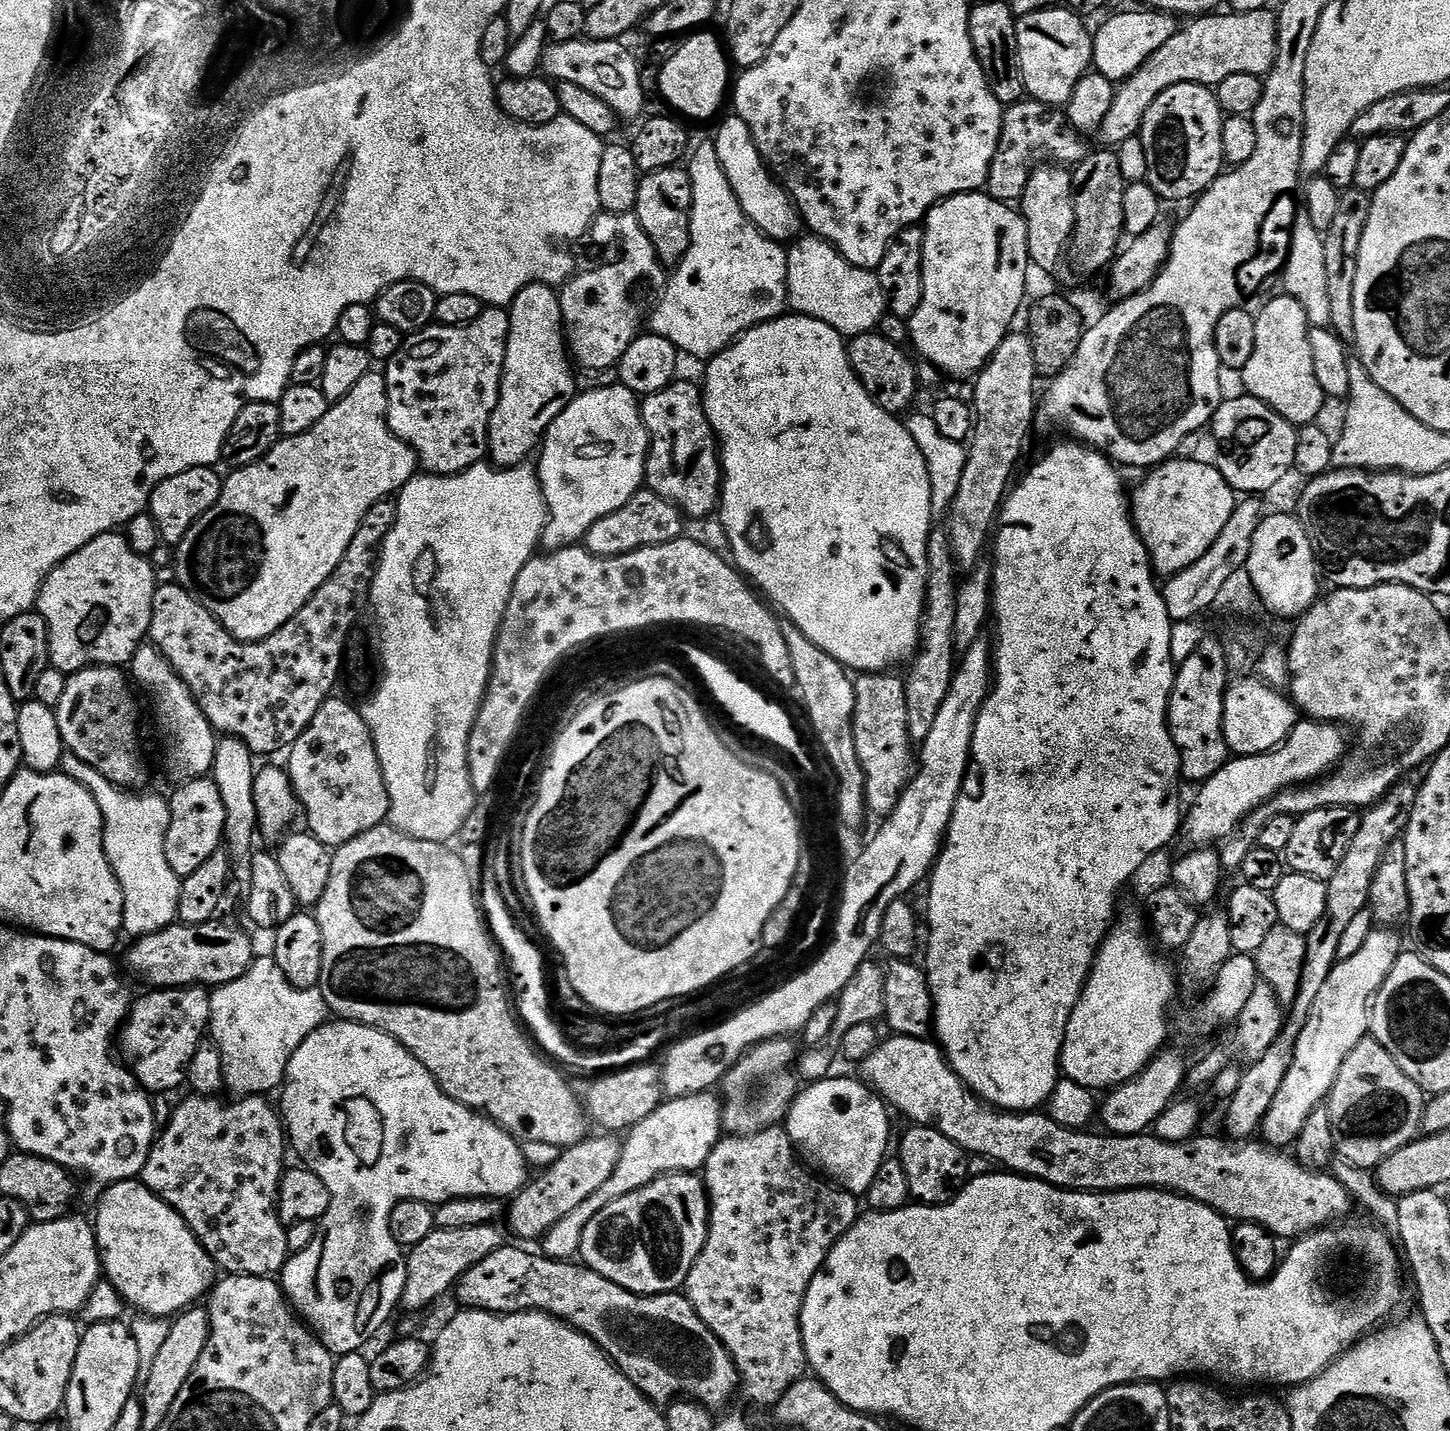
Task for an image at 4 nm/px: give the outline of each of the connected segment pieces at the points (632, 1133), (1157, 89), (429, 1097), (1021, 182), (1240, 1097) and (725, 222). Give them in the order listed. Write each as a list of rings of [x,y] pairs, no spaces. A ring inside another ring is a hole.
[[[711,1091],[699,1092],[693,1096],[678,1096],[665,1099],[654,1110],[654,1114],[646,1114],[642,1122],[629,1128],[620,1146],[618,1166],[606,1183],[586,1202],[581,1202],[571,1214],[566,1214],[562,1222],[558,1222],[542,1241],[543,1255],[552,1260],[571,1261],[579,1253],[582,1246],[582,1234],[586,1226],[590,1226],[590,1218],[598,1214],[598,1210],[606,1210],[610,1202],[646,1186],[659,1176],[667,1176],[669,1172],[691,1172],[703,1169],[710,1158],[712,1147],[722,1138],[722,1100]]]
[[[1271,7],[1262,10],[1250,10],[1249,12],[1229,11],[1228,16],[1221,14],[1205,14],[1189,19],[1158,50],[1150,59],[1141,66],[1141,68],[1123,81],[1116,89],[1116,97],[1110,106],[1110,114],[1106,114],[1102,131],[1108,140],[1119,142],[1135,137],[1140,130],[1140,124],[1144,120],[1146,110],[1158,98],[1158,94],[1165,92],[1170,86],[1179,84],[1202,84],[1205,86],[1215,86],[1222,83],[1230,74],[1254,74],[1258,77],[1265,77],[1274,65],[1276,58],[1280,55],[1281,44],[1276,37],[1276,18],[1277,13]]]
[[[337,1019],[335,1023],[336,1024],[333,1024],[333,1022],[327,1022],[321,1025],[320,1028],[314,1030],[314,1032],[310,1034],[310,1036],[306,1038],[306,1040],[302,1042],[300,1046],[298,1046],[298,1050],[296,1050],[293,1054],[293,1057],[290,1058],[289,1066],[285,1072],[284,1082],[282,1085],[282,1093],[284,1092],[284,1108],[282,1104],[282,1119],[284,1122],[284,1127],[286,1129],[287,1139],[290,1141],[291,1147],[293,1144],[293,1146],[296,1147],[297,1154],[300,1155],[302,1159],[304,1159],[301,1161],[303,1161],[303,1163],[307,1165],[307,1167],[311,1168],[314,1174],[318,1174],[318,1178],[322,1178],[322,1182],[326,1182],[326,1190],[330,1190],[330,1210],[326,1210],[326,1214],[318,1222],[314,1242],[310,1242],[310,1246],[306,1246],[306,1250],[302,1250],[301,1252],[289,1255],[288,1260],[286,1261],[286,1263],[284,1263],[284,1270],[282,1273],[282,1287],[284,1290],[284,1294],[288,1297],[293,1309],[295,1309],[295,1311],[299,1313],[301,1317],[303,1317],[308,1327],[311,1328],[317,1336],[319,1336],[320,1341],[328,1345],[329,1349],[331,1349],[331,1351],[335,1353],[336,1356],[345,1356],[346,1354],[350,1354],[351,1352],[361,1351],[361,1349],[365,1347],[363,1344],[366,1343],[367,1340],[370,1339],[371,1336],[374,1335],[375,1332],[378,1331],[379,1328],[382,1327],[383,1324],[391,1318],[392,1311],[395,1310],[396,1306],[398,1308],[398,1305],[401,1303],[401,1300],[403,1298],[403,1287],[406,1286],[407,1274],[406,1252],[402,1245],[393,1238],[392,1231],[388,1228],[390,1226],[390,1214],[394,1210],[394,1206],[398,1206],[398,1202],[402,1202],[403,1200],[421,1200],[422,1202],[426,1202],[427,1204],[439,1206],[446,1203],[448,1200],[461,1200],[466,1196],[511,1198],[515,1196],[521,1188],[524,1187],[526,1181],[529,1179],[530,1167],[527,1161],[524,1159],[524,1150],[521,1141],[517,1140],[515,1136],[509,1134],[509,1132],[505,1130],[505,1128],[500,1127],[500,1125],[497,1124],[495,1120],[489,1120],[488,1117],[484,1115],[484,1113],[476,1111],[475,1108],[467,1108],[466,1105],[460,1104],[454,1098],[450,1098],[448,1095],[446,1095],[446,1093],[443,1092],[438,1086],[438,1082],[436,1081],[436,1079],[433,1078],[430,1074],[430,1070],[426,1070],[426,1066],[422,1066],[422,1062],[418,1062],[418,1058],[414,1058],[414,1054],[408,1051],[408,1049],[404,1048],[400,1043],[398,1043],[398,1041],[395,1040],[393,1036],[391,1036],[390,1034],[386,1034],[380,1028],[371,1028],[370,1026],[366,1026],[365,1024],[353,1024],[350,1020]]]
[[[1025,98],[1013,104],[1004,113],[1004,125],[988,175],[987,195],[996,200],[1016,202],[1023,197],[1032,169],[1041,161],[1055,162],[1060,166],[1075,166],[1084,159],[1085,137],[1072,127],[1063,111],[1053,110],[1038,100]],[[1044,156],[1044,157],[1043,157]]]
[[[1401,782],[1396,784],[1377,804],[1373,804],[1361,815],[1358,834],[1354,834],[1354,842],[1350,842],[1350,850],[1346,850],[1346,858],[1342,858],[1342,866],[1326,882],[1328,897],[1326,910],[1318,924],[1310,929],[1307,937],[1308,946],[1305,964],[1302,966],[1301,982],[1298,986],[1296,1000],[1290,1005],[1284,1028],[1274,1039],[1273,1045],[1257,1060],[1247,1065],[1248,1070],[1241,1076],[1236,1086],[1236,1093],[1228,1104],[1228,1114],[1224,1124],[1228,1127],[1227,1135],[1232,1138],[1252,1138],[1261,1131],[1264,1119],[1274,1106],[1274,1098],[1286,1082],[1286,1074],[1290,1070],[1290,1062],[1294,1062],[1294,1050],[1298,1042],[1298,1034],[1302,1034],[1302,1026],[1312,1016],[1314,1002],[1318,1002],[1318,994],[1322,986],[1326,986],[1326,978],[1330,978],[1330,970],[1338,960],[1338,941],[1342,939],[1349,923],[1364,908],[1368,907],[1370,886],[1374,886],[1374,878],[1378,874],[1378,866],[1384,857],[1384,851],[1395,840],[1401,839],[1404,828],[1408,825],[1408,815],[1414,810],[1417,785]]]
[[[708,139],[698,144],[691,153],[692,164],[688,168],[692,179],[690,250],[686,250],[683,260],[675,265],[664,295],[652,309],[650,332],[669,339],[685,357],[693,356],[707,362],[740,339],[743,332],[785,315],[788,308],[788,253],[781,241],[765,236],[742,210],[718,162],[715,143]]]

